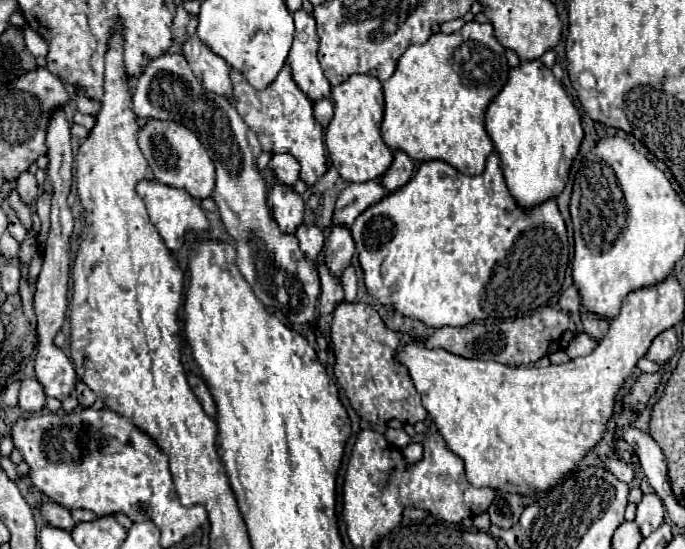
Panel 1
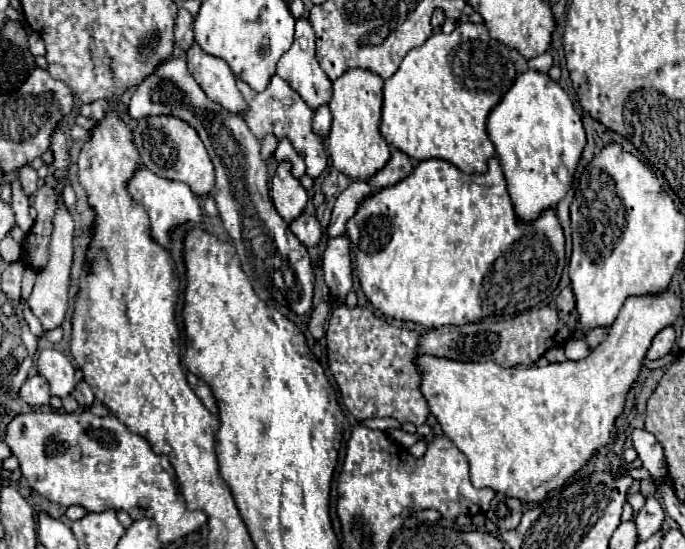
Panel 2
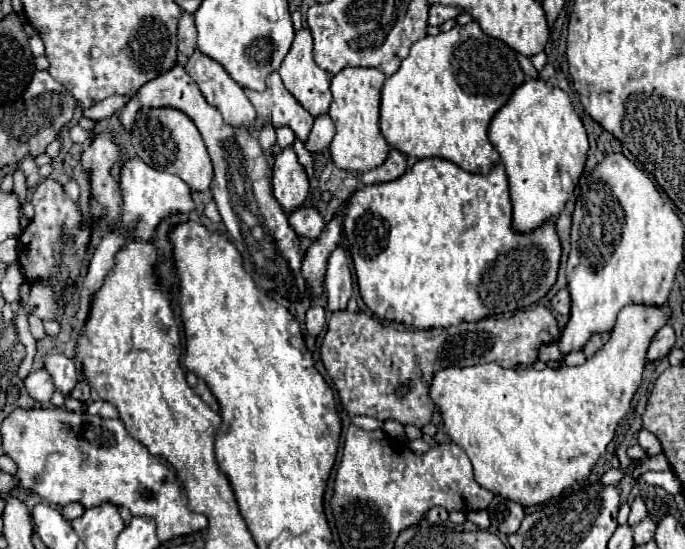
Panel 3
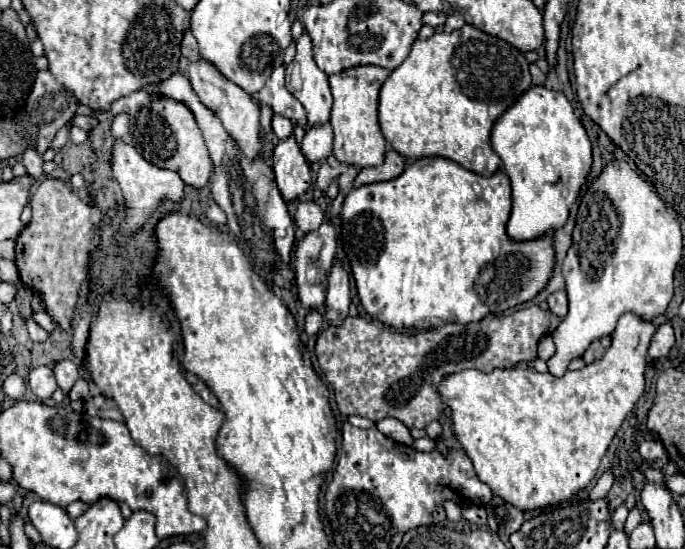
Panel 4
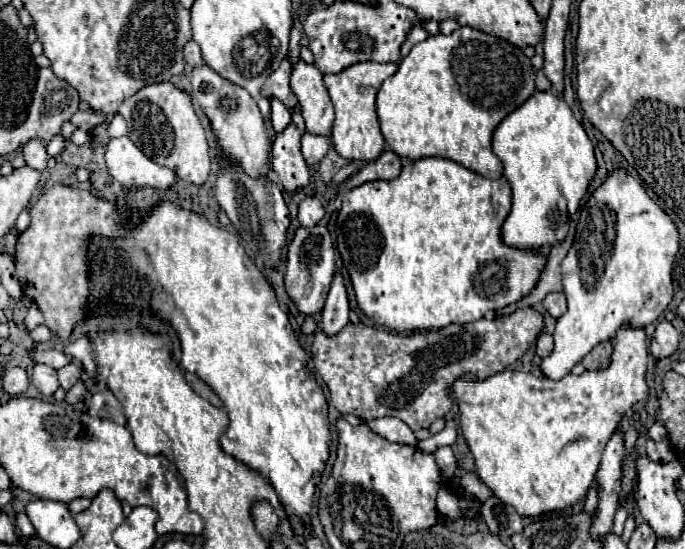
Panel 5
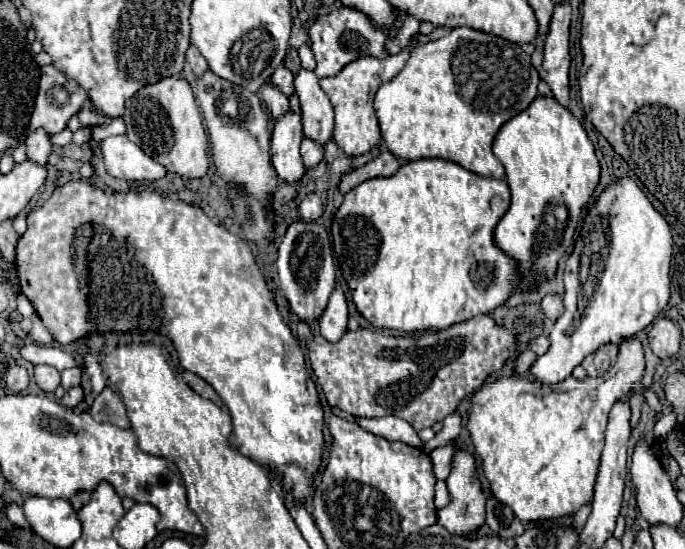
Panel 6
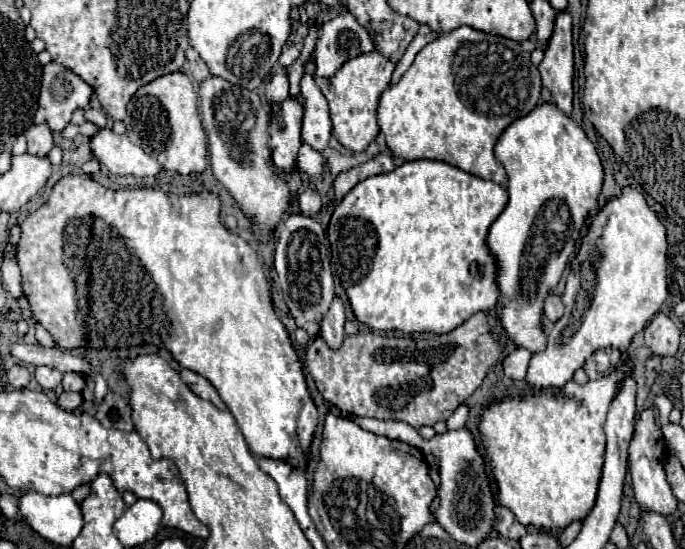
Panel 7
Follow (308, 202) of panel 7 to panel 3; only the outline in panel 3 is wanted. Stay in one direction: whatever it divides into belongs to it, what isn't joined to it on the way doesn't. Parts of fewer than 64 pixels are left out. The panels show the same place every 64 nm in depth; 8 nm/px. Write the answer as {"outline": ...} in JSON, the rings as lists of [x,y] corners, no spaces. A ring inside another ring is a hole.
{"outline":[[[300,206],[290,214],[290,226],[298,236],[314,240],[322,232],[324,220],[316,208]]]}

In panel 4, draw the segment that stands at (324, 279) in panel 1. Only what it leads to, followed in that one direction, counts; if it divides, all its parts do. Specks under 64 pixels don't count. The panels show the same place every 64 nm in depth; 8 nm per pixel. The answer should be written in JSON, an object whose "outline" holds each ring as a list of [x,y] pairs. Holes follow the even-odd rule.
{"outline":[[[310,310],[310,312],[308,312],[308,316],[306,316],[306,324],[304,324],[306,334],[308,334],[308,336],[318,334],[318,332],[320,332],[320,328],[322,328],[322,322],[324,322],[322,314],[320,314],[320,312],[316,312],[316,310]]]}

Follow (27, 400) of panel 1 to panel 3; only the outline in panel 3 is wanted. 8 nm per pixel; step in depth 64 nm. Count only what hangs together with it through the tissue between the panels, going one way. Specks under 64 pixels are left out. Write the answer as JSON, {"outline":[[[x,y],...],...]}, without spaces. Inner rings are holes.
{"outline":[[[42,368],[36,372],[30,372],[24,380],[24,388],[26,392],[40,404],[48,404],[52,394],[54,394],[54,384],[52,384],[52,376]]]}

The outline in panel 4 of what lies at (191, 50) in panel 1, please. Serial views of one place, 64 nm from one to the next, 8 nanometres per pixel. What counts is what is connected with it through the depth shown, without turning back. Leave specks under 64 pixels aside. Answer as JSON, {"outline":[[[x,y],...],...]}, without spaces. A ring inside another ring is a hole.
{"outline":[[[198,60],[198,62],[190,64],[190,68],[188,68],[188,80],[190,80],[196,96],[200,98],[200,102],[220,118],[224,130],[236,142],[236,146],[240,148],[240,152],[244,152],[244,156],[248,156],[248,160],[254,160],[256,156],[262,156],[264,154],[262,152],[264,142],[262,142],[262,136],[260,136],[260,108],[252,100],[252,96],[246,94],[234,82],[230,82],[226,76],[222,76],[206,60]]]}

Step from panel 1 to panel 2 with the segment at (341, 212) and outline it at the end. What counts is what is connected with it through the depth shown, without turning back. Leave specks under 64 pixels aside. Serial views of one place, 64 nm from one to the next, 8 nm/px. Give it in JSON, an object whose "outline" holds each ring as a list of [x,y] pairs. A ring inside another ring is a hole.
{"outline":[[[352,182],[336,200],[332,220],[326,228],[326,238],[330,240],[336,236],[342,236],[346,232],[346,222],[354,216],[358,204],[374,192],[376,192],[376,188],[372,188],[368,182]]]}

